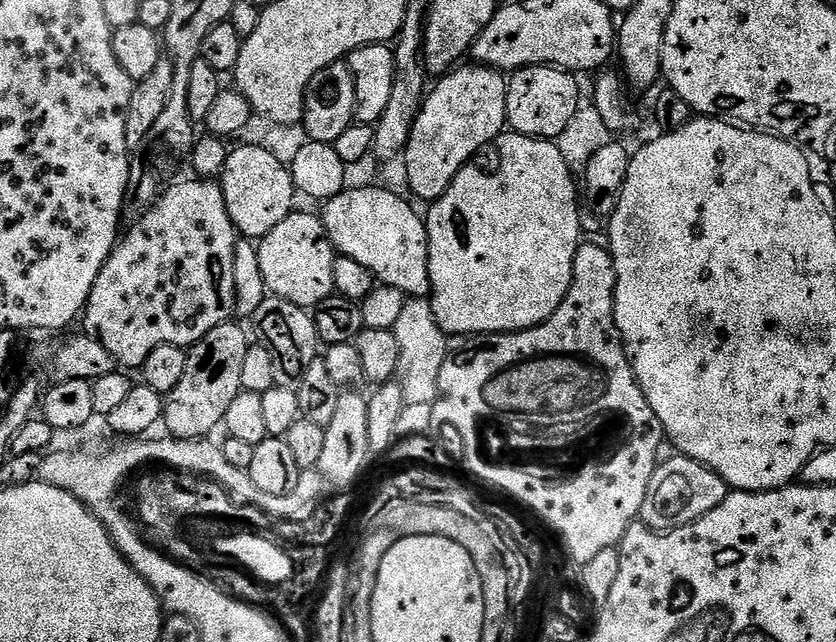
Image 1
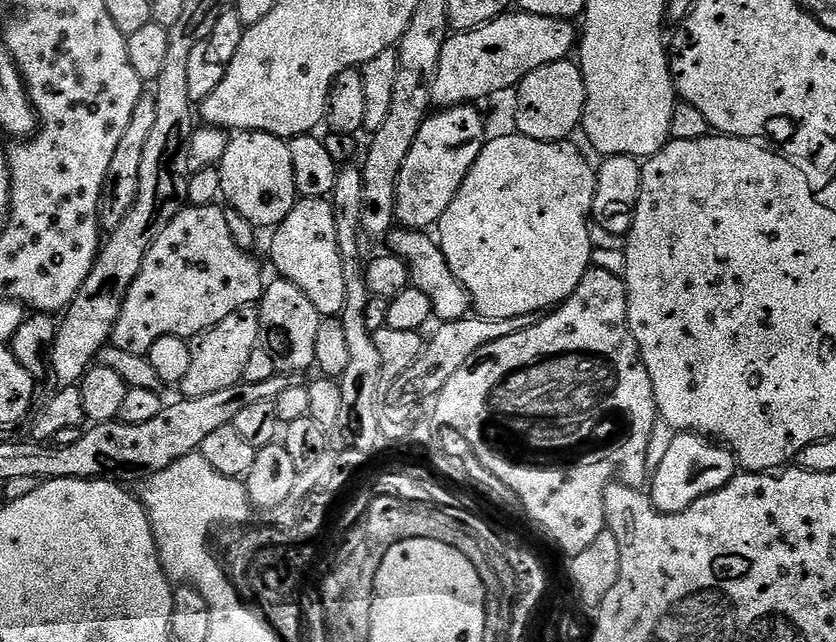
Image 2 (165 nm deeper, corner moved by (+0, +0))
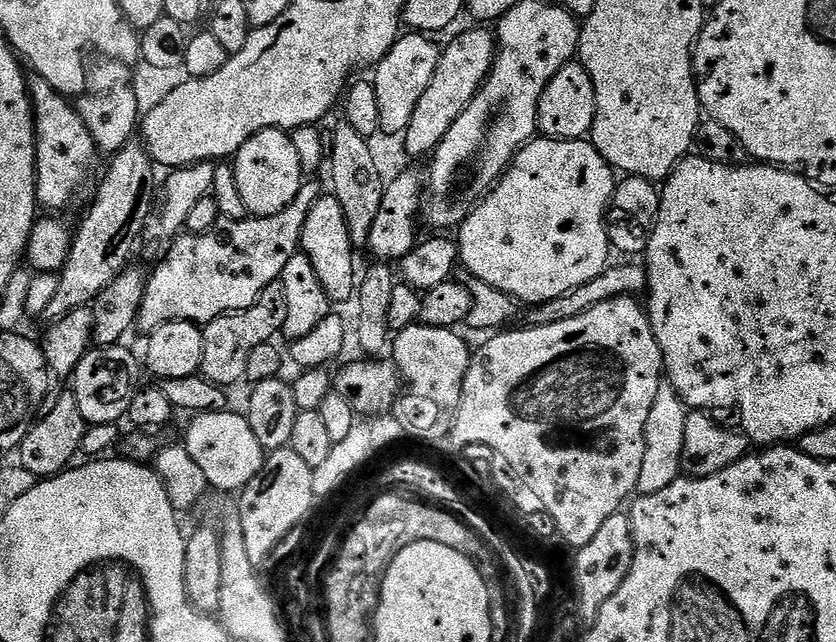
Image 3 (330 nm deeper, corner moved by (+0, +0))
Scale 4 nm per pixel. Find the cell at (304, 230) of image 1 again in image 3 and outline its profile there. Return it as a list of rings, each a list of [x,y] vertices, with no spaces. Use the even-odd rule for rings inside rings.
[[[321,194],[314,206],[310,206],[310,214],[306,214],[306,226],[302,226],[300,252],[310,258],[310,266],[314,266],[318,282],[322,282],[322,290],[326,290],[329,300],[351,301],[357,295],[358,272],[356,276],[352,239],[346,226],[346,214],[342,214],[342,206],[338,206],[336,195]]]

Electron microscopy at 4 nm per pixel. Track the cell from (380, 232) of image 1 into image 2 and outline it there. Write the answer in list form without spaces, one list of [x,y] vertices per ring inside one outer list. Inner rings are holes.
[[[403,226],[397,227],[388,233],[386,243],[395,255],[401,256],[408,263],[408,272],[411,283],[426,298],[430,298],[432,315],[437,321],[462,320],[469,315],[474,301],[469,298],[468,292],[462,286],[459,276],[454,275],[452,267],[446,262],[443,247],[428,237],[424,230],[413,230]]]

